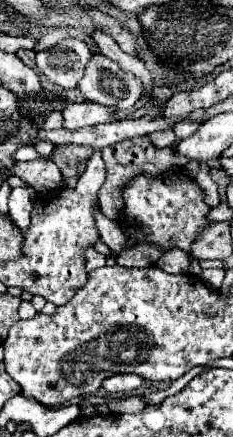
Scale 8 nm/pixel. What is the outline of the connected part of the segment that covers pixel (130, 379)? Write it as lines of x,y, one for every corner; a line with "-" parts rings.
114,374
102,382
102,388
110,394
114,392
132,392
142,386
142,378
138,374

